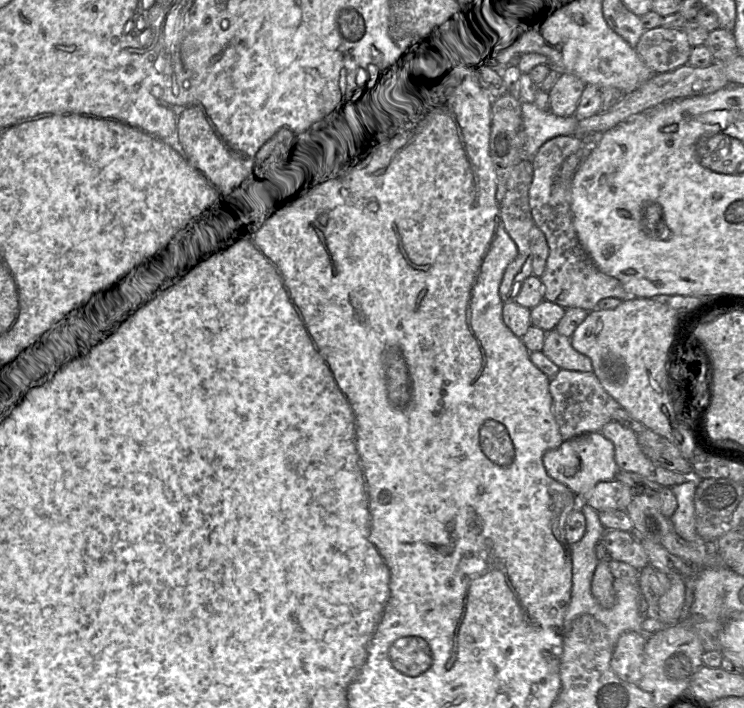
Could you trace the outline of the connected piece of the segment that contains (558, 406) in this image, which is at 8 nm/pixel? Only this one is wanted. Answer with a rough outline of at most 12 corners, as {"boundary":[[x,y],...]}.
{"boundary":[[593,372],[550,380],[564,441],[600,432],[621,407]]}

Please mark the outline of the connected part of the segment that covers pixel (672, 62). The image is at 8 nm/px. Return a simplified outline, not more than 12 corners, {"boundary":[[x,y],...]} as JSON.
{"boundary":[[683,29],[645,31],[636,47],[655,74],[687,65]]}

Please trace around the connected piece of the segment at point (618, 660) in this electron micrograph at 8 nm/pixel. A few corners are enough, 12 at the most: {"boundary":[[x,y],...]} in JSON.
{"boundary":[[628,631],[619,637],[610,666],[621,680],[641,680],[649,635]]}

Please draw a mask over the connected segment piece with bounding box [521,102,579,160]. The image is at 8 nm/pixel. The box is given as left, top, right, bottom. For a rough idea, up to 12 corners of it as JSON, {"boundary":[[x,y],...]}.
{"boundary":[[522,102],[526,160],[557,136],[577,135],[578,118]]}

